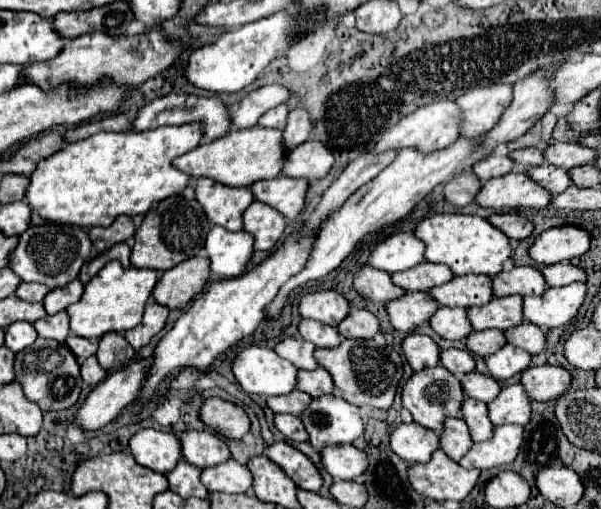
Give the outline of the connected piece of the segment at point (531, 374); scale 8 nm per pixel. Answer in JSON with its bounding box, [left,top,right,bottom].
[522,365,572,401]

